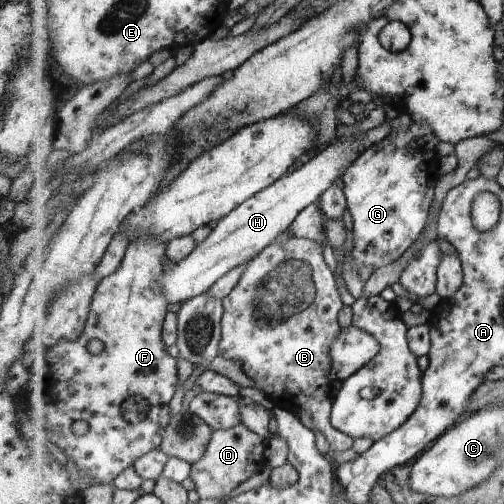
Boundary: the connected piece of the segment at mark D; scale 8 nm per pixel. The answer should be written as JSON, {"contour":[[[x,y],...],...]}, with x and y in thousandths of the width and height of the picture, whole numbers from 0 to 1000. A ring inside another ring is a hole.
{"contour":[[[482,839],[462,849],[425,853],[403,909],[395,917],[379,921],[375,948],[387,960],[383,970],[391,976],[393,990],[427,988],[437,994],[462,968],[482,960],[486,952],[494,952],[506,937],[526,933],[526,925],[536,925],[534,873],[534,869],[524,871],[516,861],[494,853],[494,847]]]}

